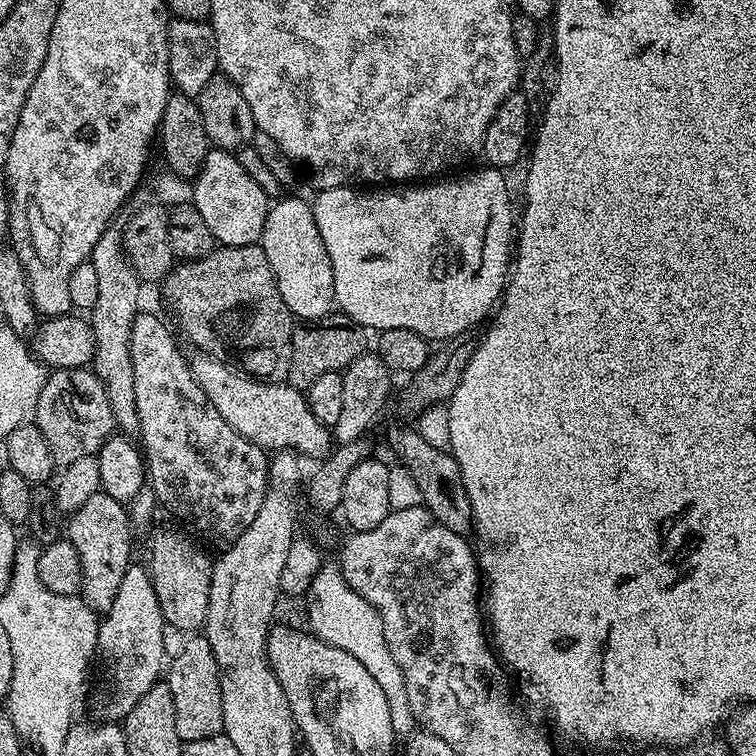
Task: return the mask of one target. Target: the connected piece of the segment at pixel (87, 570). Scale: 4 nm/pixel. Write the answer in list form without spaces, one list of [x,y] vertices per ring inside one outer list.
[[[103,490],[95,492],[76,512],[67,517],[66,538],[78,550],[78,558],[82,566],[82,582],[80,592],[82,598],[92,607],[92,611],[103,614],[110,610],[114,598],[118,594],[118,586],[122,586],[122,578],[126,575],[129,564],[133,563],[132,531],[134,525],[130,512],[121,501],[110,498]]]

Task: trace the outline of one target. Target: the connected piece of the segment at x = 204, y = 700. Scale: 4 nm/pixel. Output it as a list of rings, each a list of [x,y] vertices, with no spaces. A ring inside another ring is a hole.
[[[192,634],[180,648],[180,653],[166,668],[166,683],[170,686],[170,694],[174,694],[174,722],[178,725],[181,740],[201,740],[221,735],[224,731],[222,718],[222,686],[220,685],[220,667],[214,658],[214,650],[210,650],[210,642],[202,634]]]

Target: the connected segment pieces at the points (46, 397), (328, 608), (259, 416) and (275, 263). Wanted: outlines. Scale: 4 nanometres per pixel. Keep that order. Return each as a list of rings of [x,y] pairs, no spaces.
[[[91,367],[58,368],[46,377],[38,396],[33,423],[40,429],[57,465],[67,466],[78,458],[95,456],[100,447],[117,431],[114,410],[106,398],[106,390]]]
[[[324,562],[320,571],[313,578],[312,587],[306,593],[308,600],[308,620],[311,631],[320,640],[330,646],[338,646],[338,650],[346,650],[346,654],[354,654],[366,670],[382,686],[382,694],[386,694],[386,702],[390,702],[390,722],[397,734],[408,734],[417,727],[412,716],[410,702],[406,702],[406,682],[402,678],[402,670],[398,670],[398,662],[394,662],[394,654],[390,654],[390,646],[386,646],[386,634],[382,630],[382,618],[374,606],[362,598],[346,582],[335,563]]]
[[[199,350],[191,354],[192,373],[198,386],[202,386],[202,394],[206,394],[214,410],[218,410],[218,414],[222,414],[229,426],[242,434],[242,438],[273,453],[291,450],[304,458],[323,458],[332,451],[333,433],[329,425],[314,418],[307,395],[301,389],[287,382],[269,382],[249,376],[235,363],[215,360]]]
[[[287,194],[281,195],[279,199],[269,207],[268,213],[266,214],[266,226],[262,226],[259,245],[260,249],[266,254],[266,262],[270,262],[270,270],[276,279],[278,294],[282,294],[282,302],[286,302],[286,306],[292,311],[293,317],[295,317],[297,321],[303,322],[305,320],[317,320],[319,316],[326,316],[329,312],[333,311],[336,298],[336,295],[334,294],[334,270],[330,266],[330,254],[326,254],[326,242],[322,242],[322,234],[318,234],[318,222],[314,222],[312,205],[307,199],[304,201],[300,196],[287,196]]]

